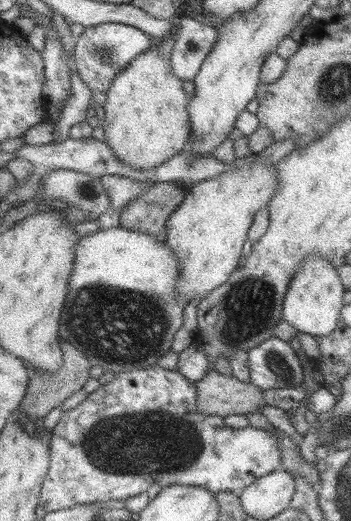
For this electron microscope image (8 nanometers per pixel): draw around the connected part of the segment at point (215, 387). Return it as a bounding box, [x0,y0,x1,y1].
[194,369,264,416]

